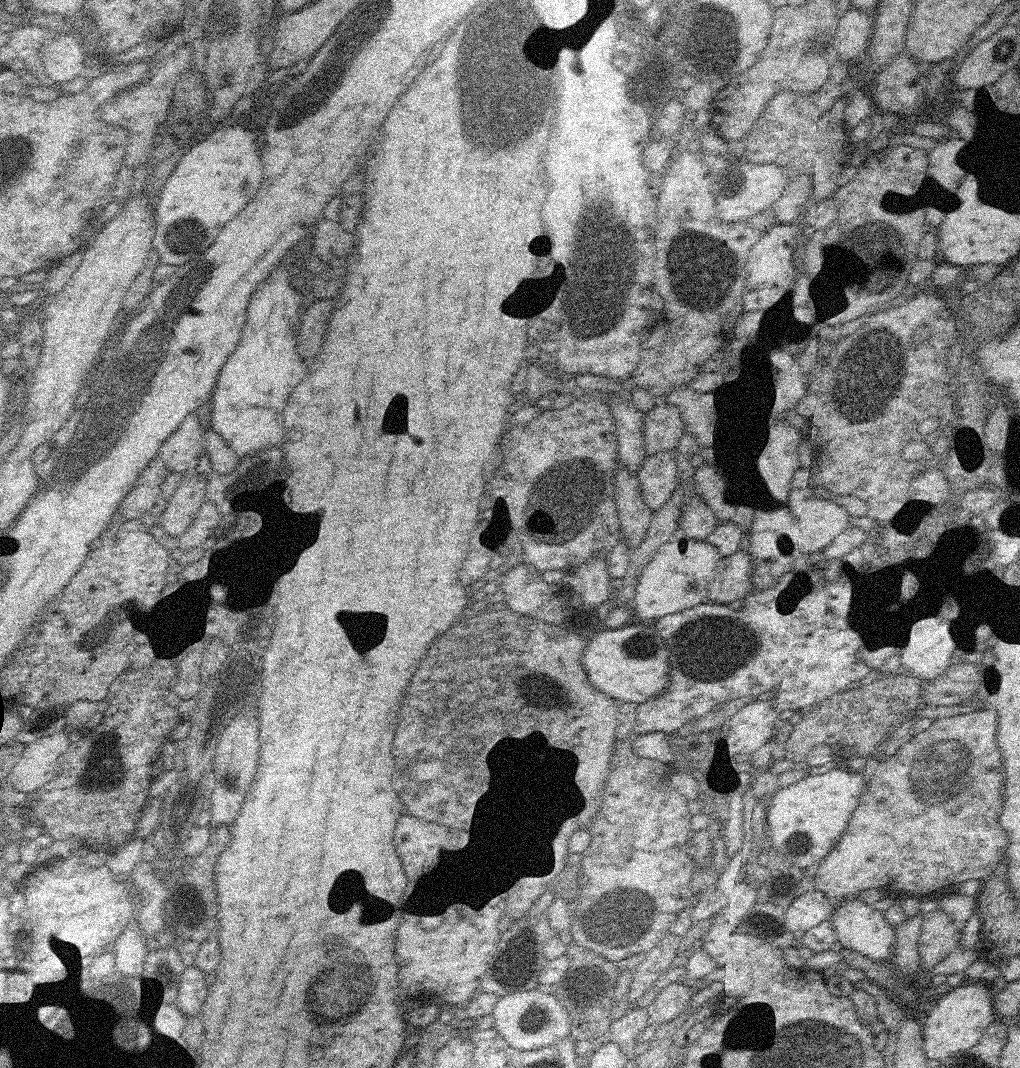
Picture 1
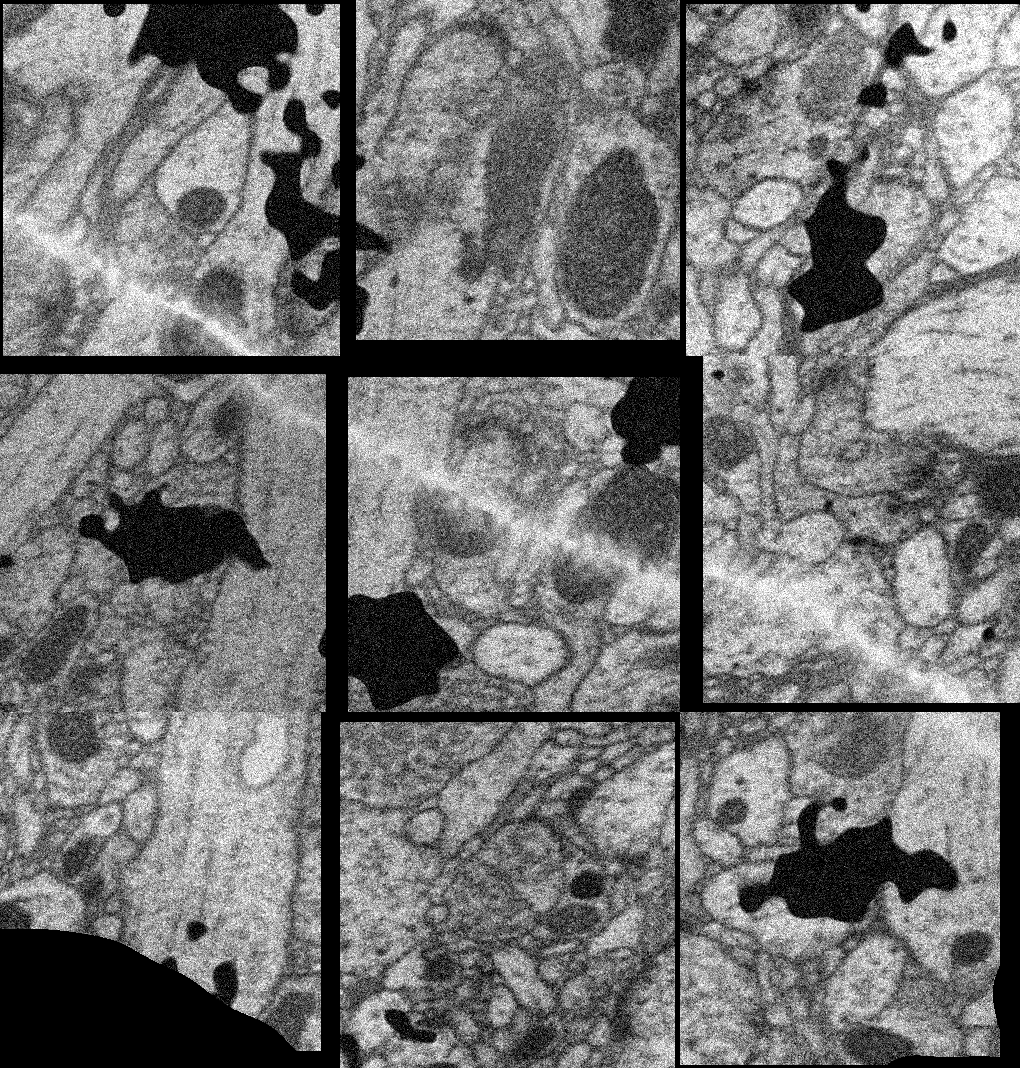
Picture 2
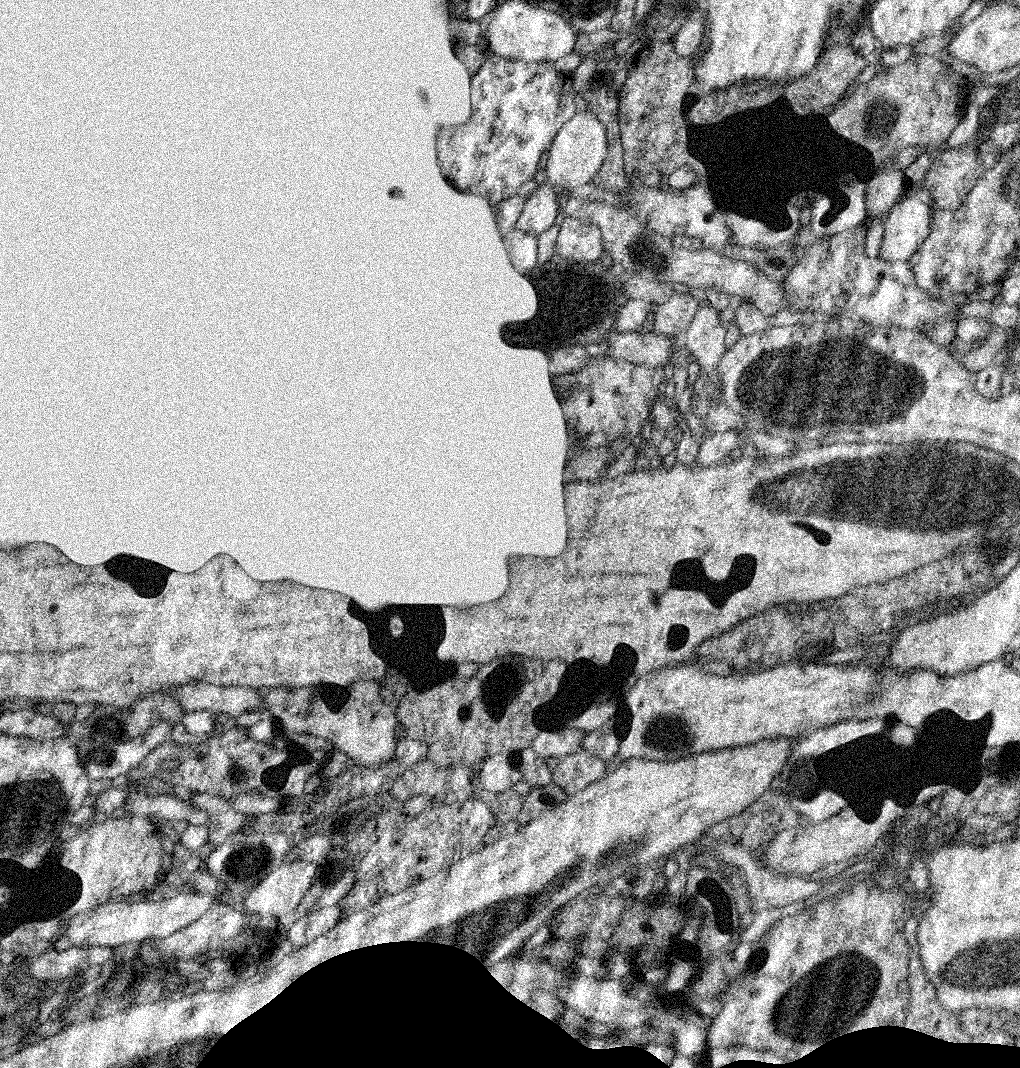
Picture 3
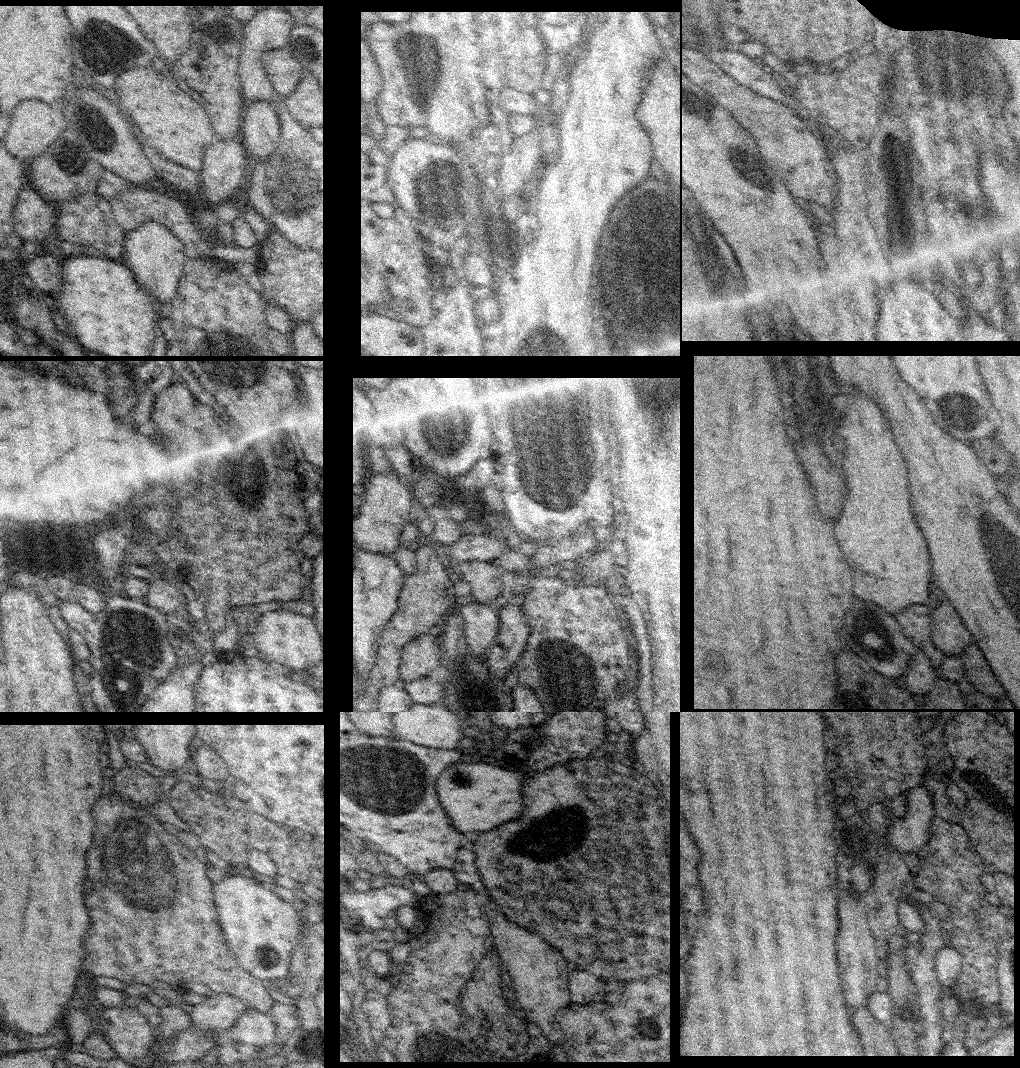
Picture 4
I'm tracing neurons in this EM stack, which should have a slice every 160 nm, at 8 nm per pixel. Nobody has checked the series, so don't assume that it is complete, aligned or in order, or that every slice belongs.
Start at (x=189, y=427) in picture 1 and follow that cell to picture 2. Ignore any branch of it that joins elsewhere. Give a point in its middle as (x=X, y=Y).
(x=129, y=443)

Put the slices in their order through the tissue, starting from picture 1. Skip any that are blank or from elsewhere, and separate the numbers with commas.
1, 4, 3, 2

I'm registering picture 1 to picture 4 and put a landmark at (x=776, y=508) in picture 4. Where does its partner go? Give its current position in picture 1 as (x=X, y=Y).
(x=366, y=348)

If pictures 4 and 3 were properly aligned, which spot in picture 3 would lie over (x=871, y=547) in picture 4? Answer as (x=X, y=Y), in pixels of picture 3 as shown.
(x=669, y=698)

